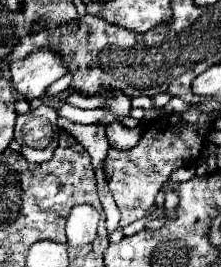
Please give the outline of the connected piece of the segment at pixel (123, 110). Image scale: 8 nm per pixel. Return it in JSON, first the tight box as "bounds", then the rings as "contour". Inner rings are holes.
{"bounds":[107,89,131,121],"contour":[[[109,89],[107,95],[113,95],[115,97],[107,107],[111,107],[115,111],[115,115],[117,115],[119,121],[125,119],[129,115],[129,109],[131,109],[131,99],[127,95],[123,95],[121,91],[115,91],[115,89]]]}

